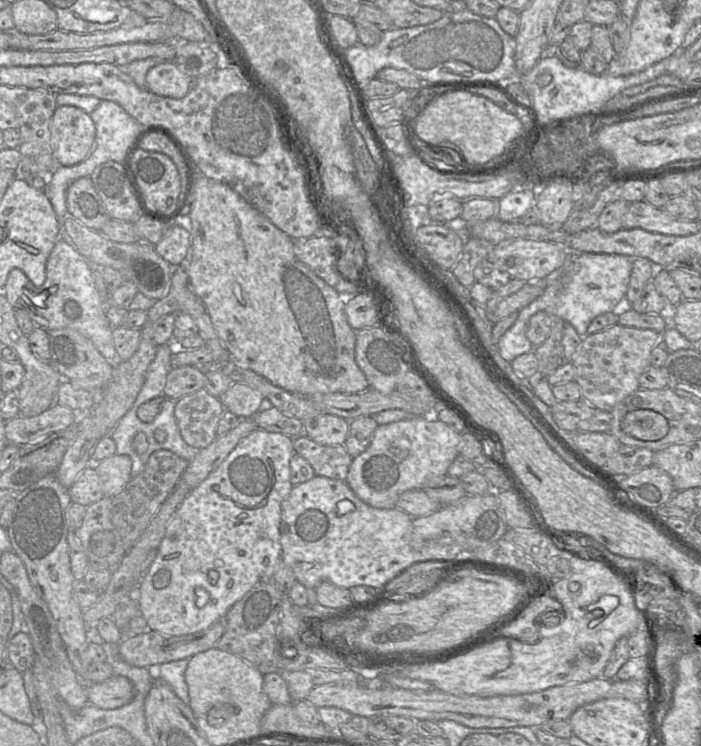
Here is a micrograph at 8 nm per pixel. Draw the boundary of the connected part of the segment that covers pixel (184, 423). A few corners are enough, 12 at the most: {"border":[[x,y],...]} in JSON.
{"border":[[202,388],[177,400],[183,440],[201,450],[218,437],[224,412]]}

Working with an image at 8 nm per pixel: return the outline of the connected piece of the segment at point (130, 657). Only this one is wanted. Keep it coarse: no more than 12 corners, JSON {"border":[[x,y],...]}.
{"border":[[226,614],[207,629],[164,636],[156,631],[118,643],[139,668],[190,659],[213,648]]}

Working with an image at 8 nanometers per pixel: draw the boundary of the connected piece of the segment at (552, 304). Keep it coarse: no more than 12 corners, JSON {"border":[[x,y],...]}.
{"border":[[571,254],[497,344],[511,362],[534,350],[531,316],[559,316],[580,336],[625,305],[633,259]]}

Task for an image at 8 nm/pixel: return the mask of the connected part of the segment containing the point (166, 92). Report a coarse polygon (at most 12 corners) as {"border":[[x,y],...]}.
{"border":[[174,61],[147,72],[150,92],[181,99],[193,78]]}

